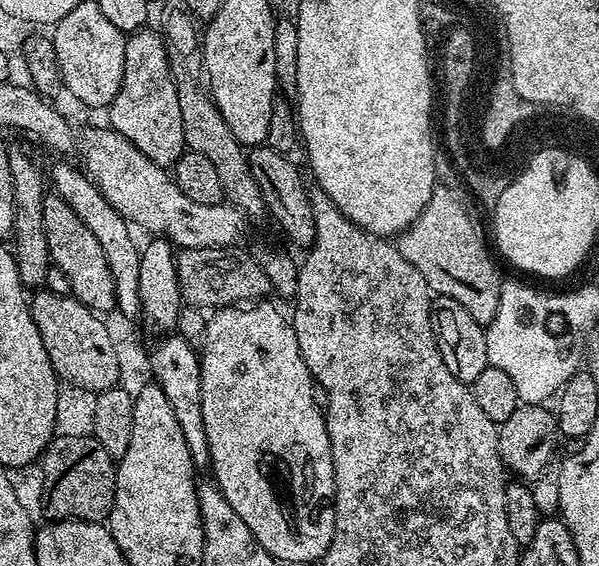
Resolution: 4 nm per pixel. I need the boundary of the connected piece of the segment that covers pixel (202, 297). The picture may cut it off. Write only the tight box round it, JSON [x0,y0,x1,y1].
[175,248,272,308]

